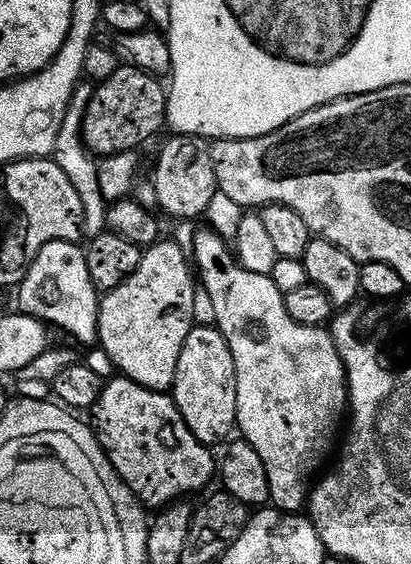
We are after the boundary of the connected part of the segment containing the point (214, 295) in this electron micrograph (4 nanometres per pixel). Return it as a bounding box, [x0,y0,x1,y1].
[191,226,348,513]

